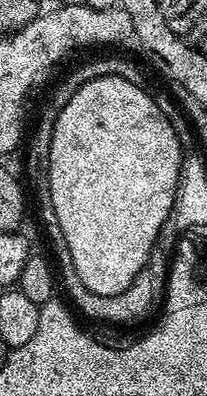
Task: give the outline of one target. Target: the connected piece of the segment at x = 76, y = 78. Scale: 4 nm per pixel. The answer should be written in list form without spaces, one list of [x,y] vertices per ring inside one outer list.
[[[112,54],[111,56],[100,56],[97,60],[88,60],[85,64],[80,64],[77,68],[72,68],[56,85],[52,88],[52,93],[48,96],[48,101],[40,108],[40,117],[36,120],[36,129],[32,132],[32,141],[28,144],[28,158],[26,156],[26,176],[32,179],[32,184],[36,187],[36,200],[40,203],[40,216],[44,219],[44,228],[48,231],[48,236],[52,239],[52,244],[56,247],[55,267],[58,269],[58,280],[68,291],[67,299],[74,305],[75,311],[81,317],[89,316],[92,320],[105,320],[108,324],[133,324],[140,322],[140,312],[148,312],[148,304],[152,303],[152,296],[156,293],[165,293],[165,285],[169,283],[169,264],[164,260],[164,252],[173,252],[174,244],[171,239],[164,238],[153,248],[152,253],[148,255],[148,260],[144,263],[144,269],[134,278],[134,282],[130,286],[126,286],[126,290],[122,290],[122,294],[114,294],[113,296],[103,296],[102,294],[94,294],[94,290],[86,290],[86,286],[82,286],[82,282],[78,278],[78,274],[74,270],[74,262],[70,258],[70,250],[64,245],[62,238],[62,230],[58,226],[58,218],[54,214],[54,202],[50,202],[50,178],[48,177],[48,155],[50,154],[50,138],[52,137],[52,127],[58,118],[58,114],[62,110],[62,106],[66,106],[66,102],[70,102],[70,98],[82,85],[90,82],[99,76],[121,76],[127,78],[132,76],[132,72],[128,72],[128,62],[120,64],[124,58],[120,54]]]

